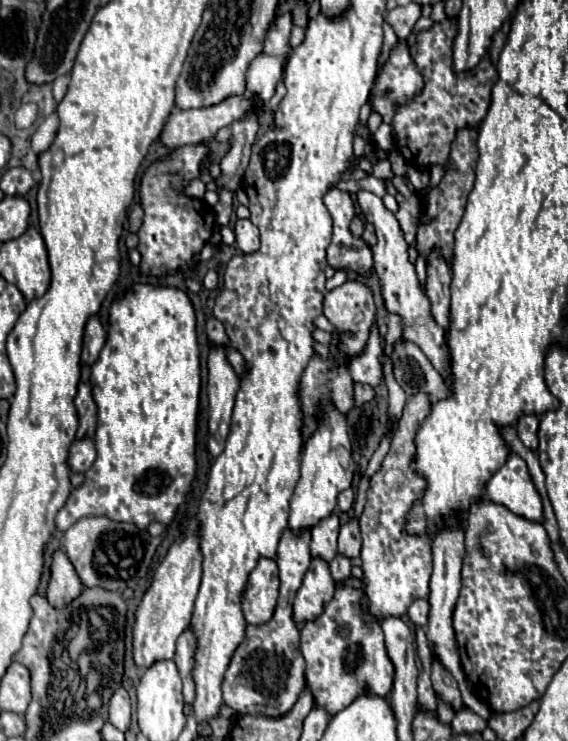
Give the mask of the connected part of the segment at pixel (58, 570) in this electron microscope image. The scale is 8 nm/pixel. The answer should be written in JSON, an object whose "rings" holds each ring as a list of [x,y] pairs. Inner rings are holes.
{"rings":[[[54,550],[52,552],[52,564],[50,564],[50,582],[46,588],[48,600],[60,608],[72,602],[76,596],[82,592],[82,582],[68,560],[64,550]]]}

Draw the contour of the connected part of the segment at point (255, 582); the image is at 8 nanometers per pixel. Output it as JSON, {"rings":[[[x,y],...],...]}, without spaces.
{"rings":[[[260,558],[248,576],[248,586],[242,592],[242,612],[248,624],[268,622],[278,600],[278,566],[272,558]]]}

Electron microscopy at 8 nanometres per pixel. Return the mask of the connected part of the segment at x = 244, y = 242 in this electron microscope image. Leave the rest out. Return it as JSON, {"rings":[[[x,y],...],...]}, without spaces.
{"rings":[[[236,220],[234,234],[236,234],[236,244],[242,252],[252,254],[252,250],[260,248],[260,234],[250,220]]]}

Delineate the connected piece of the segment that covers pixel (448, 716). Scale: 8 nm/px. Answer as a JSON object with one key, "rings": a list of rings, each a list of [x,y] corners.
{"rings":[[[437,697],[437,702],[437,712],[440,718],[440,722],[443,724],[450,724],[456,712],[449,705],[444,703],[439,697]]]}

